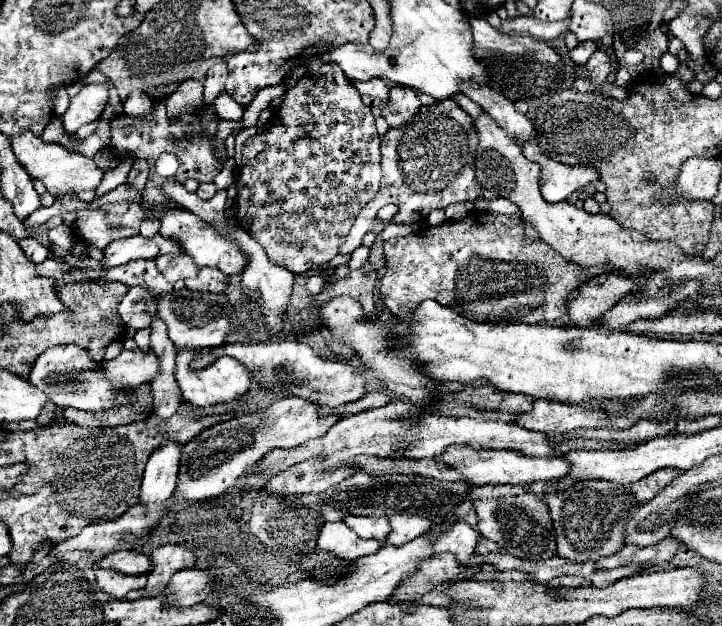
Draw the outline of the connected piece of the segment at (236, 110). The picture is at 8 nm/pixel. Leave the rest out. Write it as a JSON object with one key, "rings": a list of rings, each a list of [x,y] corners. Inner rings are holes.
{"rings":[[[227,93],[219,95],[219,99],[213,103],[213,109],[221,119],[229,119],[229,121],[243,119],[243,107],[239,107],[239,103],[235,103]]]}

